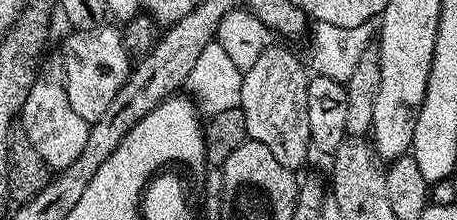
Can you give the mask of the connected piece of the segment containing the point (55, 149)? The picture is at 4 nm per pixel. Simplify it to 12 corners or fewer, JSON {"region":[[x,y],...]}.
{"region":[[58,76],[33,83],[21,133],[48,170],[81,155],[91,126]]}

